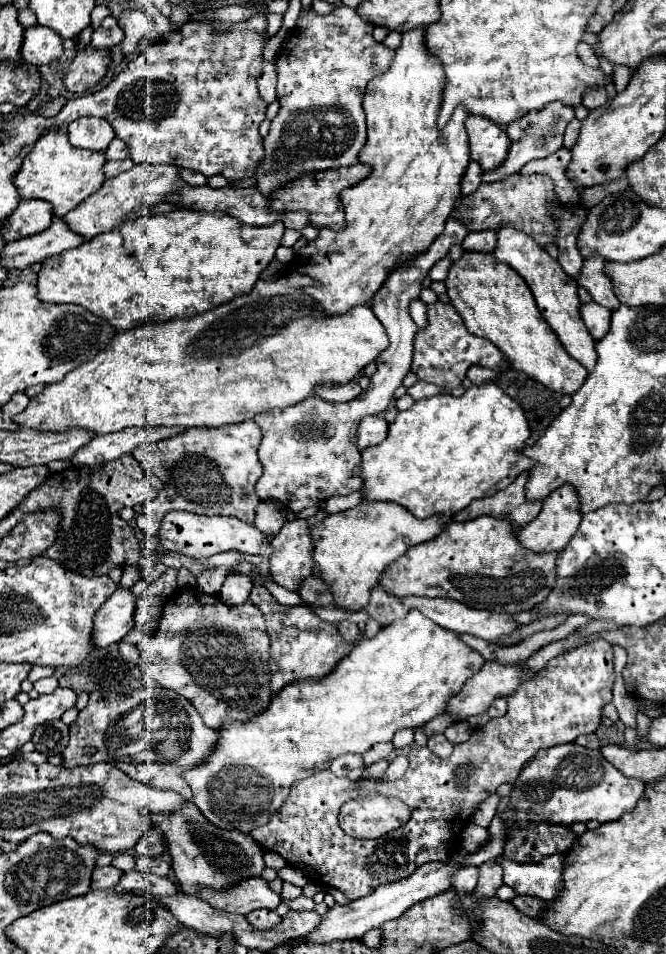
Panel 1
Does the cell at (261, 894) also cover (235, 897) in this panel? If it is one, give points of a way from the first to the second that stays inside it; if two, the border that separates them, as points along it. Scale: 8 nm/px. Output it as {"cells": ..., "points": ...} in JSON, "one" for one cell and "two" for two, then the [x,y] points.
{"cells":"one","points":[[248,896]]}

